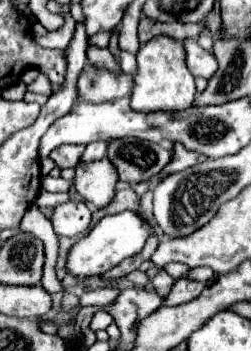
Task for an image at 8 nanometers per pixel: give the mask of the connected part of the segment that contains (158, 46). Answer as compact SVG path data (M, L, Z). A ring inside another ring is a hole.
M157 36L143 44L137 52L137 72L133 76L133 96L131 96L131 108L135 112L151 114L151 112L183 112L187 110L197 94L193 74L189 74L185 66L185 50L181 42Z

